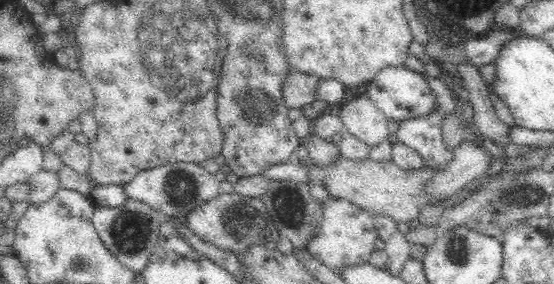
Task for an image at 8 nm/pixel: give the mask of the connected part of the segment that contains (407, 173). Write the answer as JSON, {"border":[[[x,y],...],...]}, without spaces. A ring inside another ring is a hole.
{"border":[[[338,152],[338,156],[330,162],[318,164],[315,160],[308,162],[306,168],[306,182],[310,186],[322,184],[328,191],[329,197],[336,197],[353,202],[362,210],[381,212],[398,222],[411,221],[417,217],[420,206],[428,204],[420,191],[424,180],[428,180],[434,172],[430,169],[402,170],[397,164],[390,161],[372,160],[370,157],[364,160],[354,160]]]}

